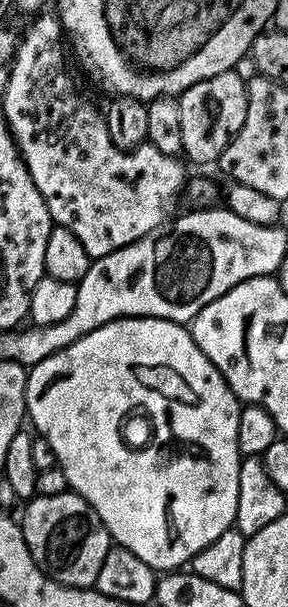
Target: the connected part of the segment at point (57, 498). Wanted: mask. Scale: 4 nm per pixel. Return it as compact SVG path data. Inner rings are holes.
M66 491L59 495L34 496L24 502L25 510L19 516L23 539L31 551L37 566L51 579L67 587L92 589L99 579L99 570L111 538L107 527L95 515L95 511L79 494Z

